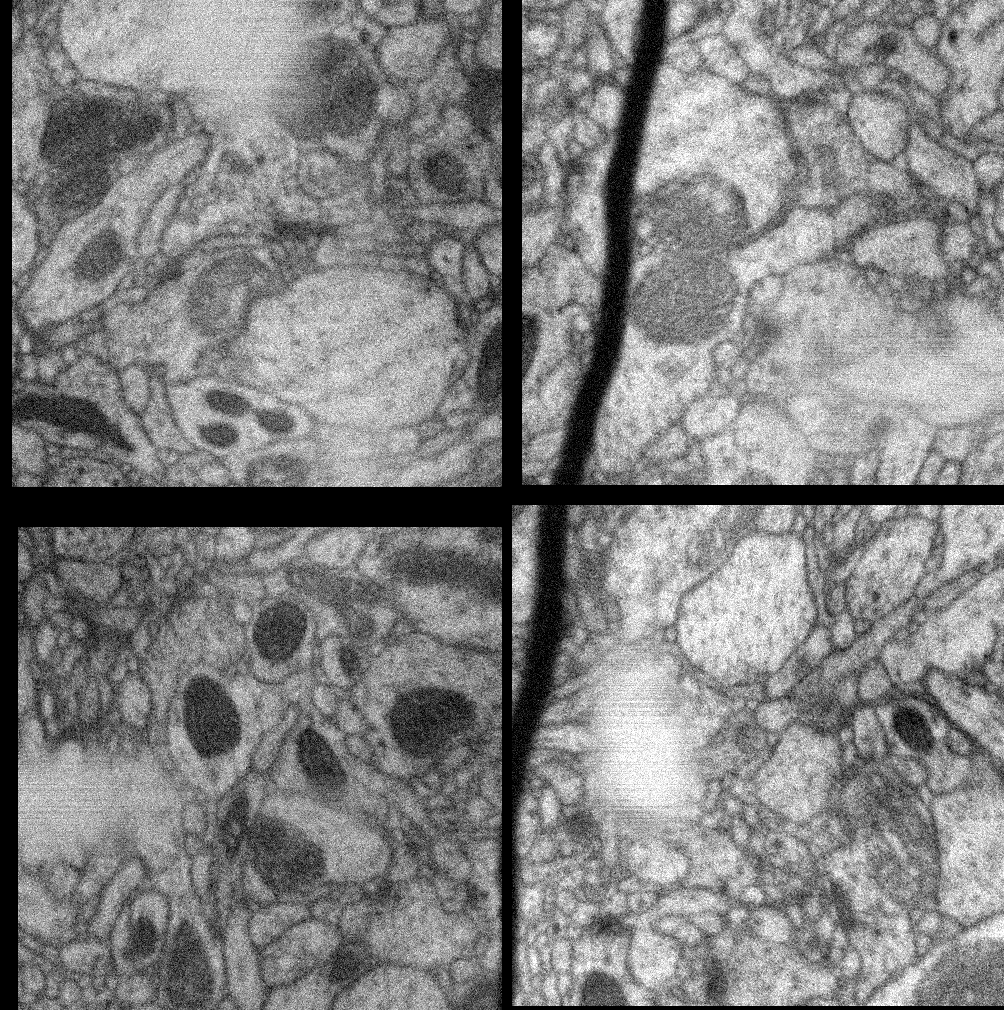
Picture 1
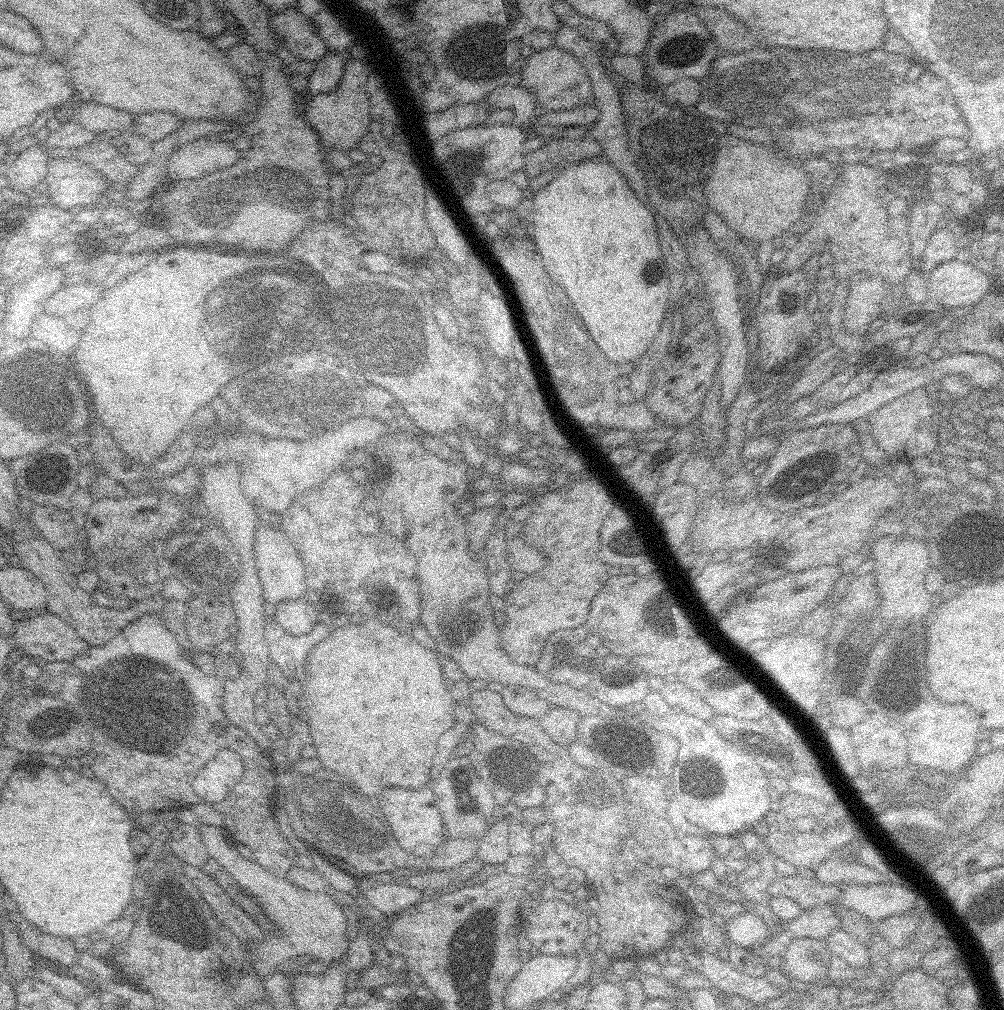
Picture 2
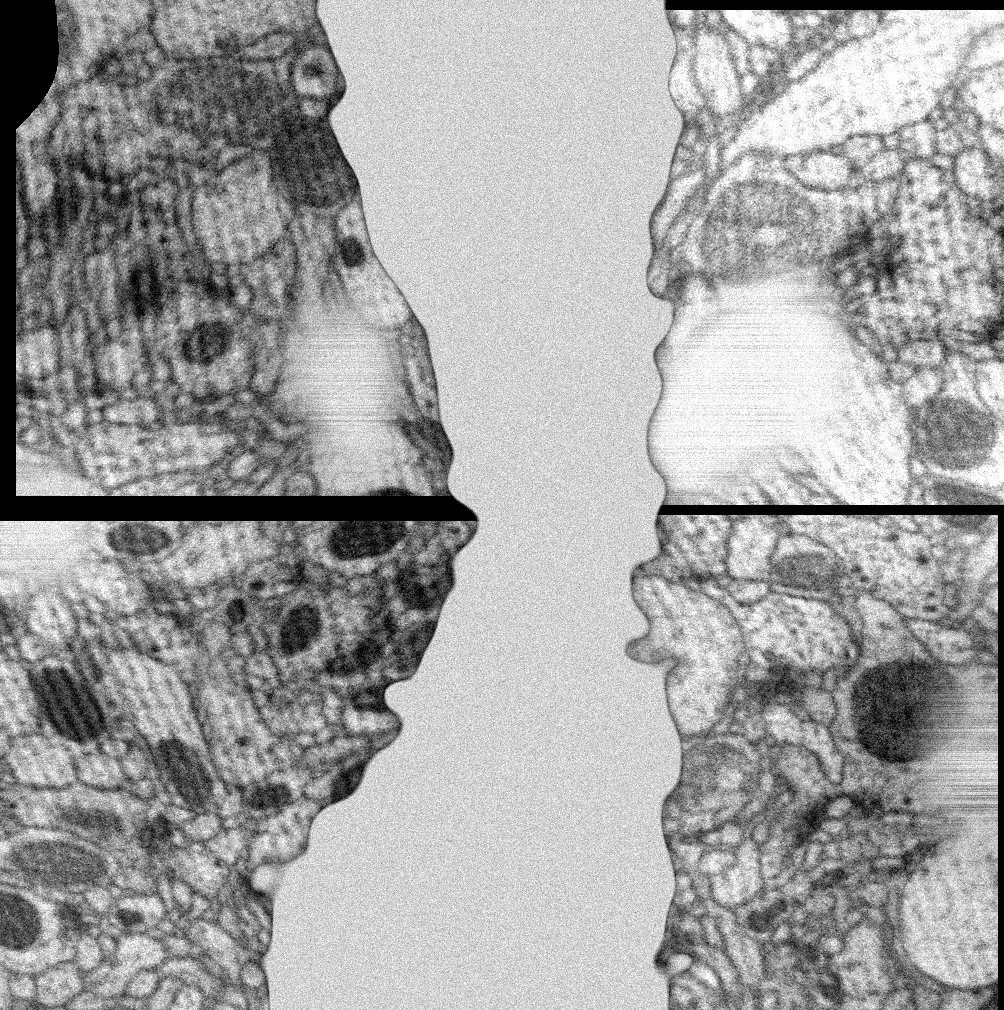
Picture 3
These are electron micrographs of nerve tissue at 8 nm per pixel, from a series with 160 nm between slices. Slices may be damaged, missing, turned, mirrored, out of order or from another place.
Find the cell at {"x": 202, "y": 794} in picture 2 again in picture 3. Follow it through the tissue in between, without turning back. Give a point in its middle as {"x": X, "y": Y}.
{"x": 786, "y": 728}

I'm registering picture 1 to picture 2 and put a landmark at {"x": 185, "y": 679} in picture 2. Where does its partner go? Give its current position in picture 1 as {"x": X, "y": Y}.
{"x": 363, "y": 137}

